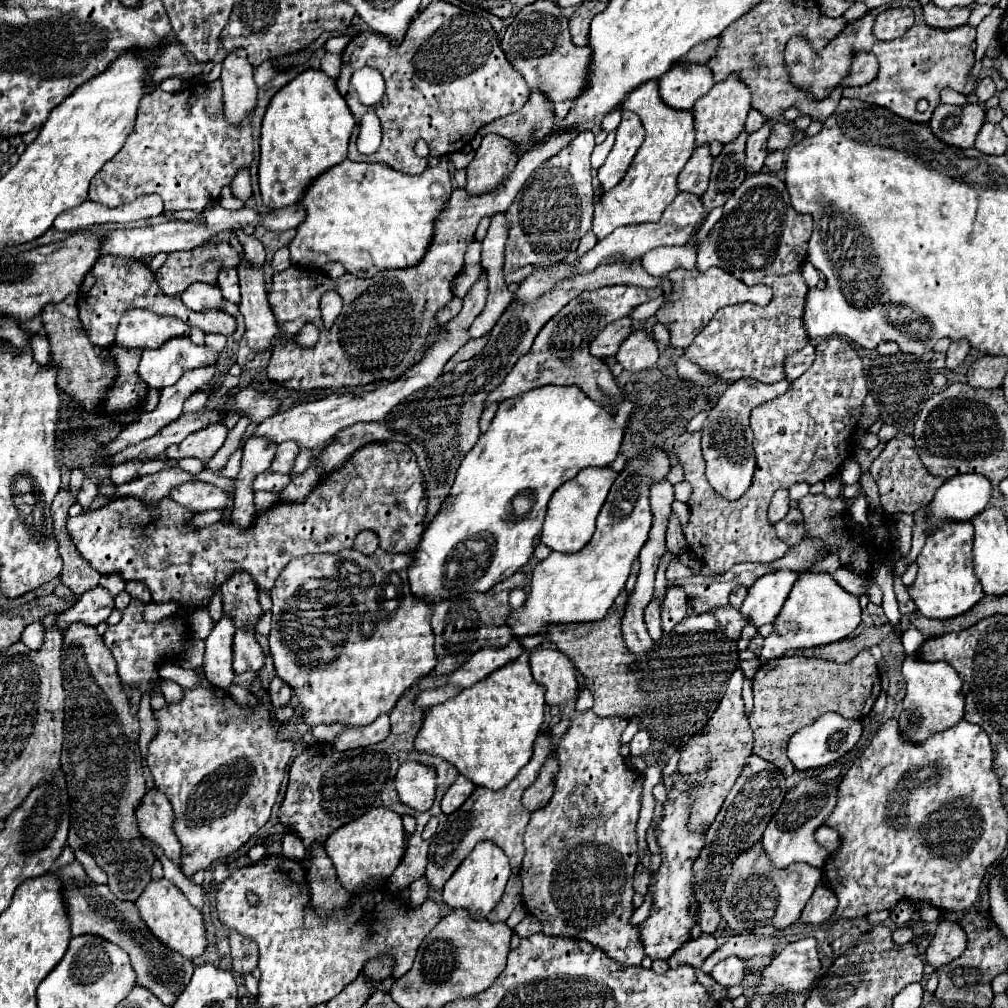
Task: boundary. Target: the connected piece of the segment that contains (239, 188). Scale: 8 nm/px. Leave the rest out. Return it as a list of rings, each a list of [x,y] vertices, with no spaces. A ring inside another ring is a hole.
[[[241,170],[241,174],[235,176],[235,182],[231,184],[231,190],[241,200],[247,200],[251,196],[251,178],[249,178],[247,170]]]

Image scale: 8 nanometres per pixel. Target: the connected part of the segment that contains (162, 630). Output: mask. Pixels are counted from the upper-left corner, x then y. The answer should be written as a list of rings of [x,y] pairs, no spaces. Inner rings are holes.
[[[133,598],[129,602],[129,606],[123,610],[121,622],[109,626],[107,632],[103,634],[103,640],[117,660],[117,670],[119,670],[121,682],[129,688],[137,688],[141,694],[151,694],[153,688],[161,680],[159,666],[167,660],[181,658],[193,640],[193,632],[191,632],[189,624],[179,616],[167,616],[155,624],[147,624],[143,620],[143,608],[145,608],[145,604],[137,598]]]

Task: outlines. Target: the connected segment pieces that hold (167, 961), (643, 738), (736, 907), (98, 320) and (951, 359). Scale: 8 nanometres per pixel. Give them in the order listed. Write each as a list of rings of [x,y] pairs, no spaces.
[[[77,860],[63,868],[53,868],[53,872],[59,874],[65,882],[65,902],[71,916],[73,936],[99,934],[101,938],[107,938],[109,942],[121,946],[129,954],[131,966],[137,972],[137,984],[151,990],[163,1004],[173,1006],[175,998],[179,998],[179,994],[187,988],[191,980],[195,968],[193,962],[189,958],[183,958],[169,946],[163,946],[163,942],[159,942],[159,938],[155,938],[147,924],[139,918],[139,912],[135,910],[133,902],[115,898],[109,888],[95,888]]]
[[[639,730],[639,732],[635,734],[635,738],[629,742],[629,746],[631,746],[631,756],[641,756],[641,754],[645,754],[645,752],[649,750],[649,746],[651,746],[651,738],[649,738],[647,730]]]
[[[755,844],[755,850],[747,850],[743,858],[735,860],[731,878],[727,878],[727,886],[723,888],[719,910],[725,924],[735,932],[751,930],[755,926],[773,926],[777,930],[785,930],[787,926],[797,922],[819,880],[821,870],[805,862],[791,864],[785,870],[771,868],[763,850],[759,850],[759,844]]]
[[[101,256],[93,270],[85,276],[81,288],[79,288],[79,322],[83,330],[87,332],[89,340],[99,346],[99,348],[109,348],[115,342],[115,330],[119,320],[125,316],[127,310],[131,308],[141,308],[149,310],[161,316],[175,316],[183,320],[189,326],[201,328],[205,334],[223,334],[231,336],[235,332],[235,318],[229,316],[223,310],[205,310],[205,312],[193,312],[189,310],[179,298],[167,298],[157,280],[155,274],[149,270],[147,264],[131,258],[111,258],[111,256]]]
[[[955,340],[951,342],[949,350],[947,350],[947,368],[953,370],[955,366],[959,366],[963,362],[963,358],[969,354],[971,350],[971,344],[967,344],[967,340]]]

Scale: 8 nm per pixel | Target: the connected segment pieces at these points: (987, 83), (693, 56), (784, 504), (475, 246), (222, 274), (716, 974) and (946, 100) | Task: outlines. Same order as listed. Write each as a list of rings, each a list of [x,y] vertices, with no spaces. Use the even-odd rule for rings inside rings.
[[[985,76],[977,82],[977,88],[975,88],[975,94],[979,98],[979,102],[987,102],[993,94],[995,94],[995,84],[993,84],[993,78]]]
[[[721,36],[719,38],[713,38],[713,40],[707,40],[699,46],[695,46],[695,50],[691,50],[691,54],[683,60],[687,62],[699,62],[699,64],[707,64],[707,60],[711,60],[719,48],[719,42],[721,42]]]
[[[777,490],[771,504],[769,504],[769,522],[777,524],[781,518],[785,518],[789,512],[789,492]]]
[[[473,240],[473,244],[469,246],[469,250],[465,254],[465,262],[467,264],[479,264],[481,262],[481,242]]]
[[[221,268],[219,270],[219,278],[217,278],[219,288],[223,290],[223,296],[229,302],[239,302],[239,276],[237,276],[237,268]]]
[[[731,956],[731,958],[725,958],[721,960],[713,972],[711,972],[711,978],[715,978],[715,982],[719,982],[721,986],[729,988],[729,986],[735,986],[743,980],[743,972],[745,972],[745,962]]]
[[[947,88],[947,90],[941,92],[941,102],[943,104],[967,104],[967,96],[963,96],[963,94]]]

